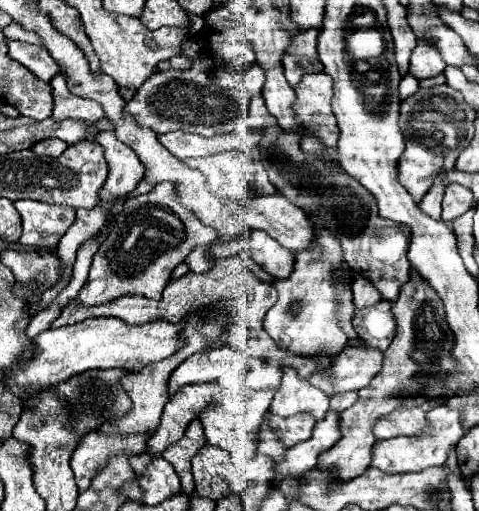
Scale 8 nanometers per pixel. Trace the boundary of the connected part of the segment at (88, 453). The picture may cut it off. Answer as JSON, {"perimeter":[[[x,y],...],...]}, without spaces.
{"perimeter":[[[100,433],[82,437],[70,459],[78,491],[82,493],[90,487],[94,473],[98,473],[98,465],[102,465],[110,453],[144,453],[148,441],[148,437],[100,437]]]}

